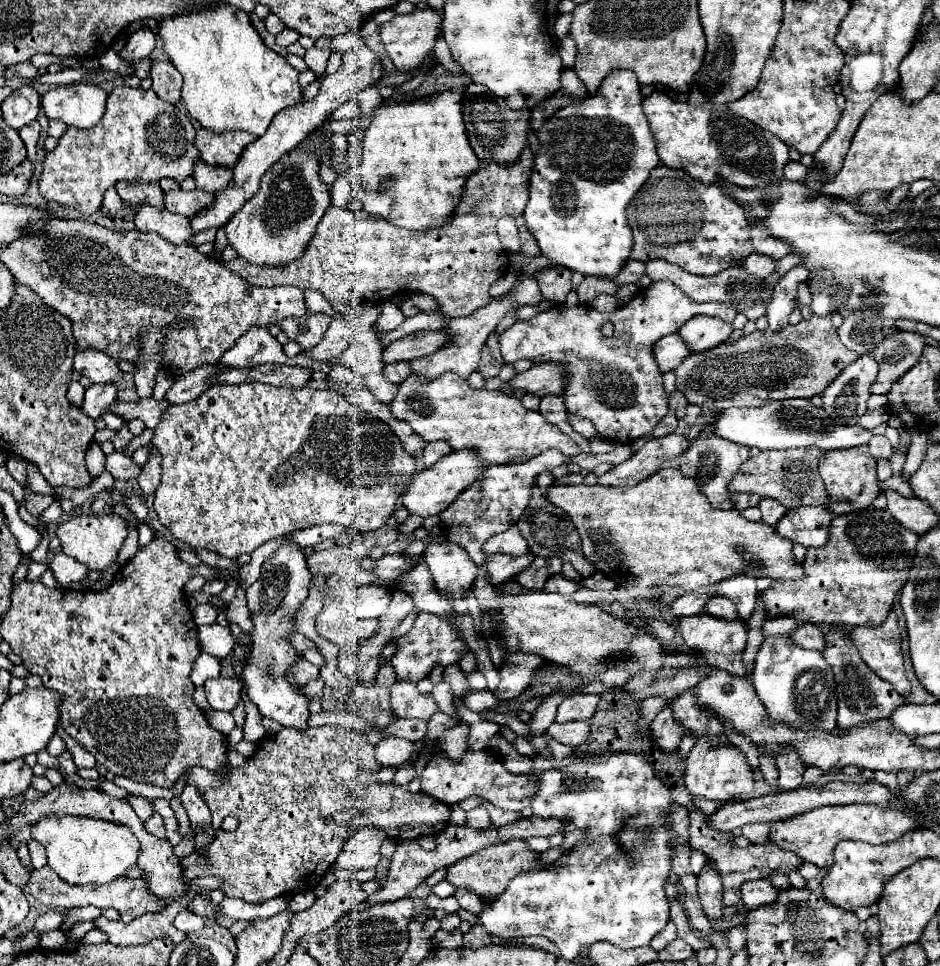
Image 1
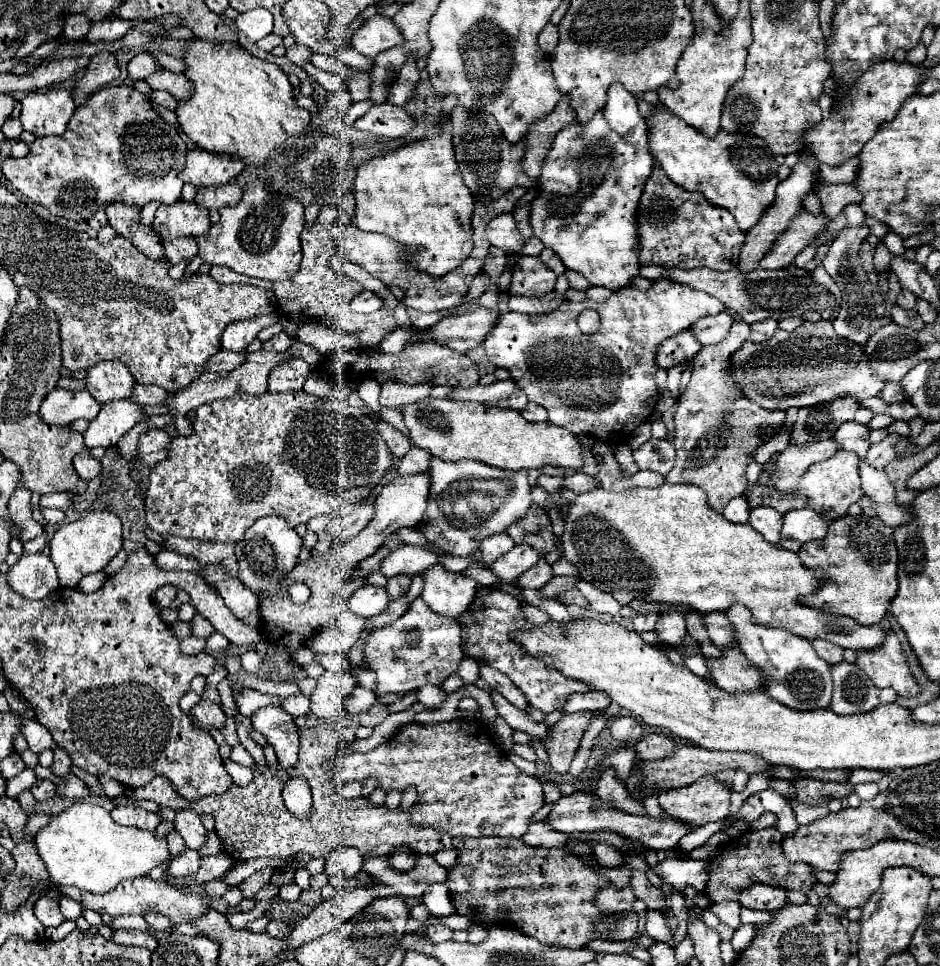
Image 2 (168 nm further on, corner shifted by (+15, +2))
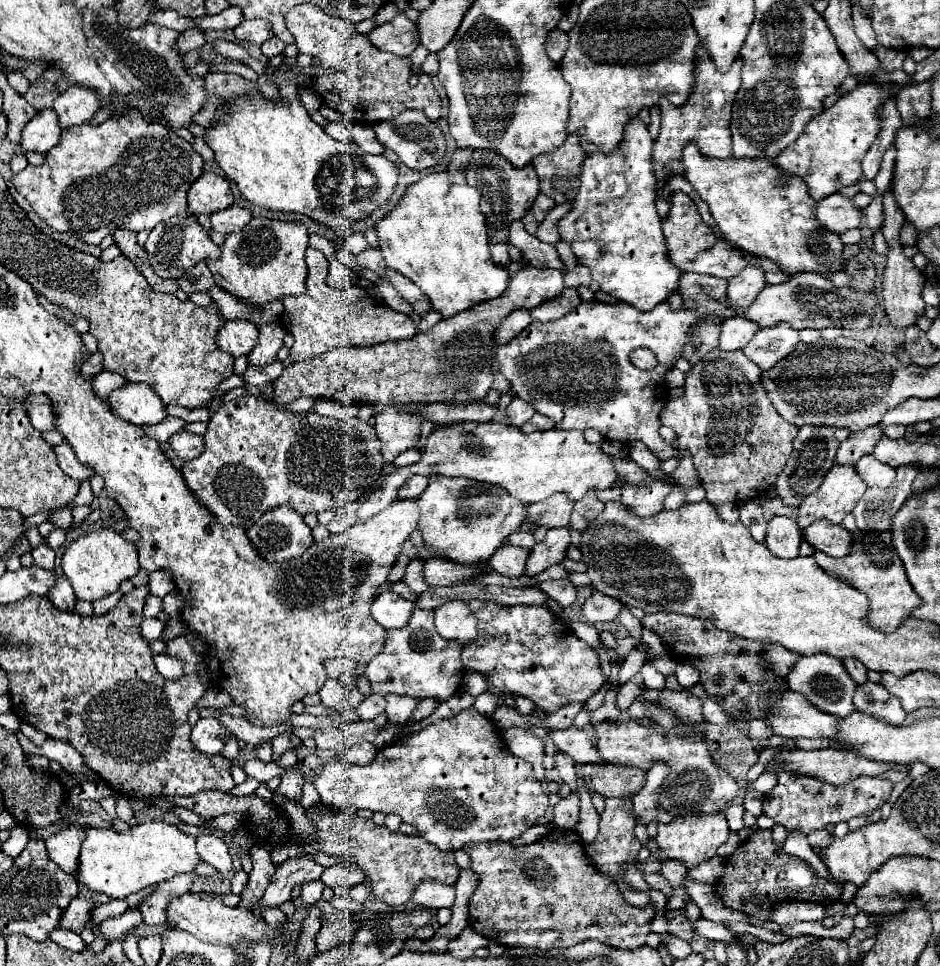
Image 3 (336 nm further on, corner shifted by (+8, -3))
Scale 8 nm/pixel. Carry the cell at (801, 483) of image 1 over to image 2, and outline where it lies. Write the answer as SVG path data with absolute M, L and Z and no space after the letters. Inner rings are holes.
M828 439L828 441L818 441L818 443L808 443L806 447L796 447L790 445L786 451L778 453L772 457L772 463L766 463L764 467L772 467L772 485L778 491L792 491L798 487L798 479L804 475L804 471L818 461L824 461L832 457L836 451L842 447Z

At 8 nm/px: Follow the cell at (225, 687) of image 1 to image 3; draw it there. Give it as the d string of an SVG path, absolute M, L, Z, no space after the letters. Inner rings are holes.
M201 718L191 732L193 746L205 754L219 754L229 738L231 732L217 718Z

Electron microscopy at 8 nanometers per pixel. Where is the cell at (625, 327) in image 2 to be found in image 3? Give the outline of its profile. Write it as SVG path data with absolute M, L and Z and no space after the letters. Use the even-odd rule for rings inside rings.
M591 300L591 302L581 302L579 308L575 308L575 312L571 312L569 316L563 316L563 320L555 320L547 324L533 322L509 344L497 348L495 358L499 364L499 372L511 382L511 390L519 398L531 402L539 414L549 416L555 422L555 428L579 430L579 432L593 428L601 432L607 440L617 440L625 446L629 446L635 440L641 440L647 444L647 448L653 454L659 456L659 460L667 460L675 456L675 452L659 436L659 426L661 426L659 412L663 410L669 396L665 386L665 374L679 360L681 350L687 342L687 334L699 322L701 316L693 308L681 306L679 310L673 310L669 302L661 302L649 312L639 312L637 308L631 308L631 304L627 302L605 304L599 300ZM639 346L649 348L657 354L659 366L655 370L643 372L633 366L629 354Z

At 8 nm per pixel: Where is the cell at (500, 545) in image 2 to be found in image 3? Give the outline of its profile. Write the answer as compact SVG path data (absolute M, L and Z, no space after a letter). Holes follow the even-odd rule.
M503 544L493 554L493 558L489 562L491 562L495 572L509 576L509 578L519 578L519 576L523 576L527 556L529 556L529 550L517 548L517 546L511 546L511 544Z

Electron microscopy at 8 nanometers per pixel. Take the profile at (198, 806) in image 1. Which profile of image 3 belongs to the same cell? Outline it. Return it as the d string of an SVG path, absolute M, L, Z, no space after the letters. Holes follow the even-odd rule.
M199 834L197 852L207 864L215 866L219 872L231 870L231 856L229 856L227 844L221 838L217 838L213 834Z

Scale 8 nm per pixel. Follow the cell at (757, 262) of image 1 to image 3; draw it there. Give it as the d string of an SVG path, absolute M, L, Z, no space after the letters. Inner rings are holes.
M831 194L817 202L815 216L819 224L833 234L843 234L849 228L861 226L861 210L857 210L851 202L851 198Z

